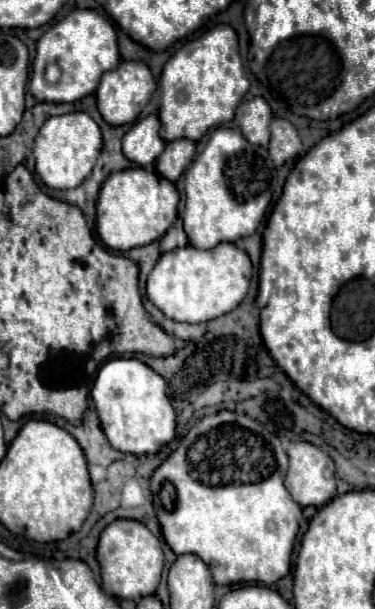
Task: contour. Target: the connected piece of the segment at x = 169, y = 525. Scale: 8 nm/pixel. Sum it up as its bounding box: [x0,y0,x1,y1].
[150,411,302,585]

